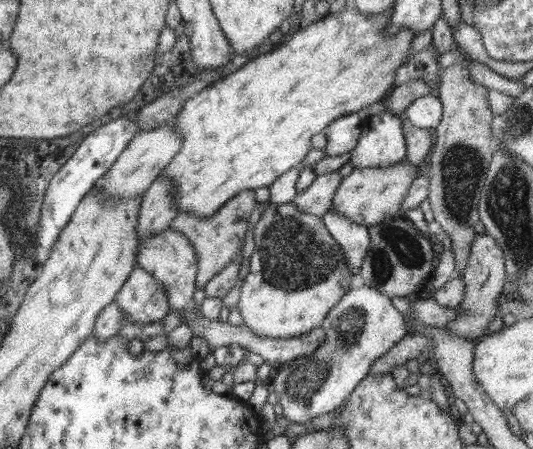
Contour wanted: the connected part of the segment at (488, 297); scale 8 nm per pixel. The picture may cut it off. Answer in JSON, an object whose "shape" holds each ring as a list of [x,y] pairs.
{"shape":[[[477,234],[475,236],[470,248],[467,268],[463,271],[461,279],[465,283],[464,301],[457,308],[458,317],[454,318],[443,329],[475,342],[475,339],[485,332],[489,322],[497,316],[498,298],[507,279],[503,251],[495,242],[495,238],[491,238],[489,234]]]}

